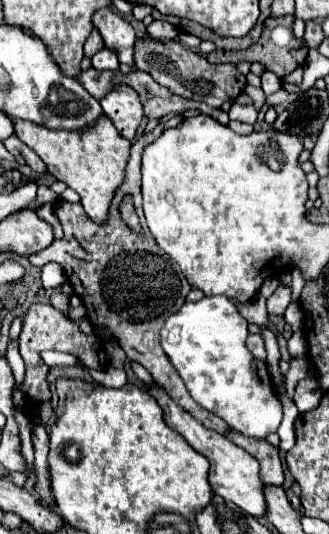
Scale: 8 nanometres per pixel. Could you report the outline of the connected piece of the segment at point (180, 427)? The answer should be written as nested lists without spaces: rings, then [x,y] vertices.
[[[151,386],[147,390],[155,396],[157,404],[163,408],[165,422],[169,424],[169,428],[173,428],[177,434],[181,434],[181,438],[185,438],[185,442],[193,450],[197,450],[199,454],[209,458],[209,462],[211,462],[209,484],[211,484],[213,492],[221,494],[225,500],[237,504],[243,512],[247,512],[255,518],[265,516],[267,514],[267,502],[265,502],[265,496],[263,496],[263,486],[265,484],[261,482],[261,476],[259,476],[259,462],[251,454],[247,454],[243,448],[235,446],[227,436],[221,436],[215,430],[209,430],[209,428],[201,426],[195,418],[191,418],[191,414],[187,414],[185,410],[175,406],[175,402],[167,396],[167,392],[161,386]]]

